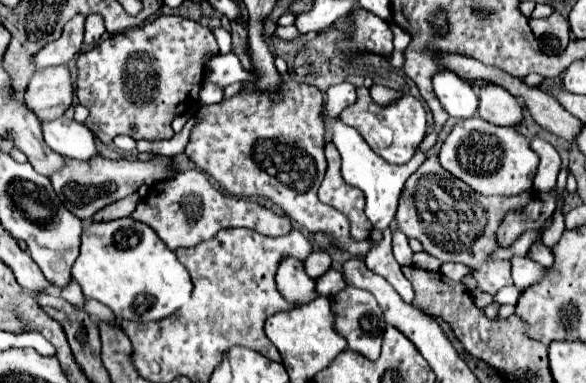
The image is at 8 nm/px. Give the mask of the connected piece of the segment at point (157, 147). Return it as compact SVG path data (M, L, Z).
M194 114L186 126L182 128L180 134L174 134L172 138L168 140L162 140L162 142L146 142L146 140L136 141L136 149L139 153L154 152L154 154L160 154L160 156L174 156L178 152L184 152L186 148L186 142L188 142L188 136L192 132L192 128L200 122L200 114Z

